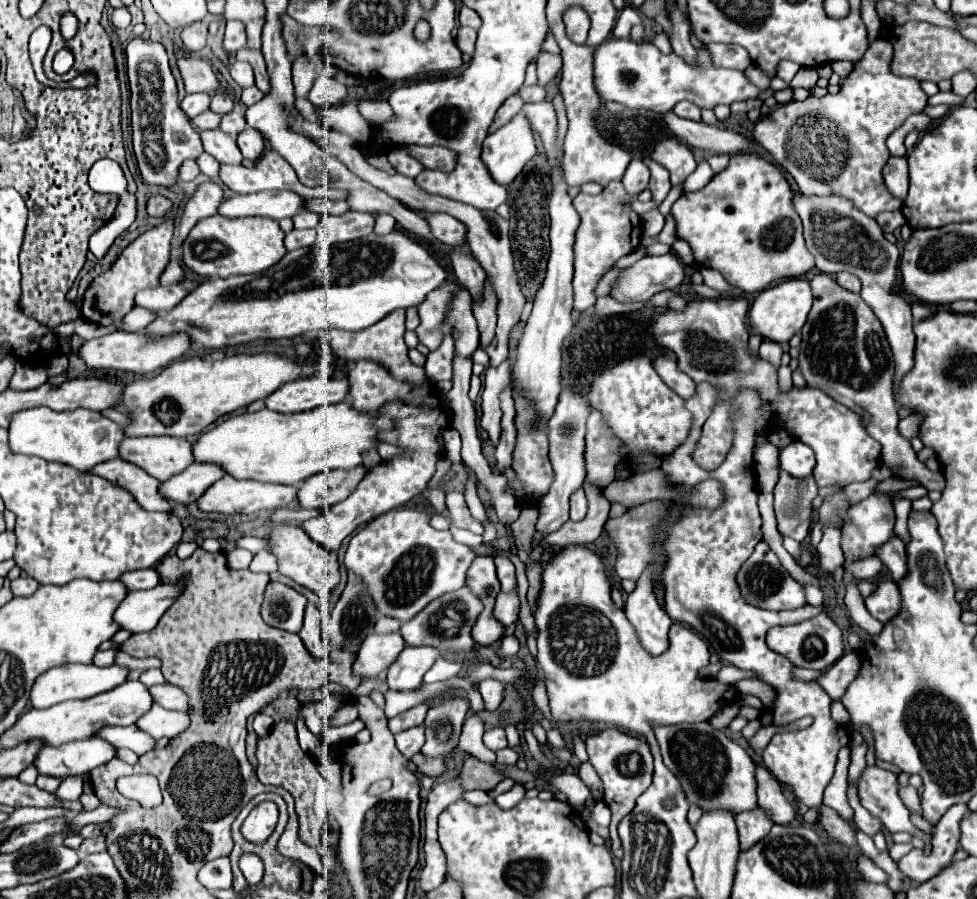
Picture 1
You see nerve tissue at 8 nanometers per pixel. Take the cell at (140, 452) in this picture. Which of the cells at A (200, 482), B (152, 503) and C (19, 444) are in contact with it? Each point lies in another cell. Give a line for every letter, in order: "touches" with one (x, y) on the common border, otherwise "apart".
A: touches (180, 472)
B: touches (141, 468)
C: touches (119, 445)

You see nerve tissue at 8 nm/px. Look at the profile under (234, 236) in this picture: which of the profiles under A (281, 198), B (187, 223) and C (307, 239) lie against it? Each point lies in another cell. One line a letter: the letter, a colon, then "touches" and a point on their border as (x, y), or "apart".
A: touches (247, 216)
B: touches (196, 223)
C: touches (284, 244)

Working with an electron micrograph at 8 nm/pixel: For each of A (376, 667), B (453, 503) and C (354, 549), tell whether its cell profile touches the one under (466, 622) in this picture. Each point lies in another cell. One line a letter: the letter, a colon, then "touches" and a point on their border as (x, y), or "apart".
A: touches (402, 637)
B: apart
C: touches (431, 601)

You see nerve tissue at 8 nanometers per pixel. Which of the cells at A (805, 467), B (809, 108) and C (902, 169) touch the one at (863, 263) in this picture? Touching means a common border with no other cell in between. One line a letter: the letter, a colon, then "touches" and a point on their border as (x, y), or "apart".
A: apart
B: touches (838, 195)
C: apart

